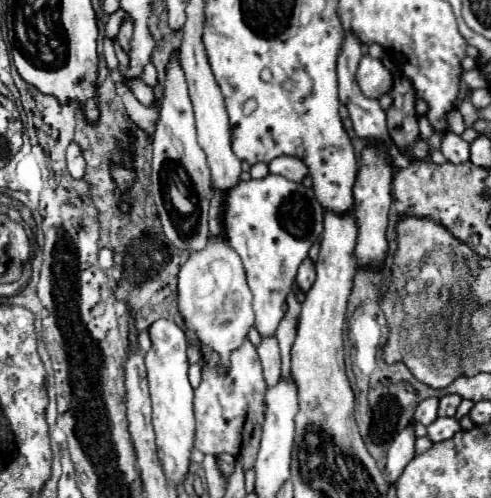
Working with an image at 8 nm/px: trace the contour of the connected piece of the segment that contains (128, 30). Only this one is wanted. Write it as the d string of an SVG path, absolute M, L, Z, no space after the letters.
M127 20L123 26L121 26L121 30L119 30L119 44L121 44L121 48L125 50L125 52L129 52L129 42L131 42L131 36L133 36L133 24Z

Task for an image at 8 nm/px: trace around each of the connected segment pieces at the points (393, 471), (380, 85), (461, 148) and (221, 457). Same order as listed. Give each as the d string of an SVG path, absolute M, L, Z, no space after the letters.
M409 424L395 436L395 440L389 446L387 472L391 482L395 482L401 476L403 468L409 464L413 456L415 456L415 430L413 430L413 424Z
M363 56L357 68L357 84L367 98L381 98L383 94L391 92L393 78L381 60Z
M447 132L443 136L441 152L447 158L447 162L453 162L453 164L467 162L469 160L469 142L465 142L461 136L457 136L453 132Z
M217 454L215 460L217 460L219 472L221 472L223 478L227 480L227 478L235 472L235 458L231 458L231 454Z

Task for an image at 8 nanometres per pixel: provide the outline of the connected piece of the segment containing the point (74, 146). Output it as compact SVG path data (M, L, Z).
M71 142L67 148L67 166L73 178L83 178L85 174L85 158L81 154L81 148L77 142Z

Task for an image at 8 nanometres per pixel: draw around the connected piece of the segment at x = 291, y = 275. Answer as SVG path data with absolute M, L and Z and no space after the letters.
M269 174L261 180L239 182L227 194L225 212L225 232L231 248L241 256L247 282L253 292L255 328L261 338L275 336L275 330L285 316L283 304L295 282L297 268L307 258L311 244L323 232L325 210L315 200L311 188L299 182L291 182L283 176Z

